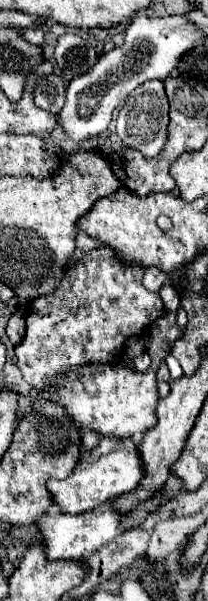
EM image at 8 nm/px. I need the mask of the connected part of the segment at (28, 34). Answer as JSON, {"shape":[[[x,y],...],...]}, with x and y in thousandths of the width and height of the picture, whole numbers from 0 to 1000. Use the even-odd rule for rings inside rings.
{"shape":[[[178,32],[159,45],[120,45],[120,48],[82,48],[82,52],[91,52],[101,65],[120,65],[130,72],[159,72],[159,75],[207,75],[207,62],[216,62],[207,42],[216,42],[216,35],[207,35],[207,32]]]}

